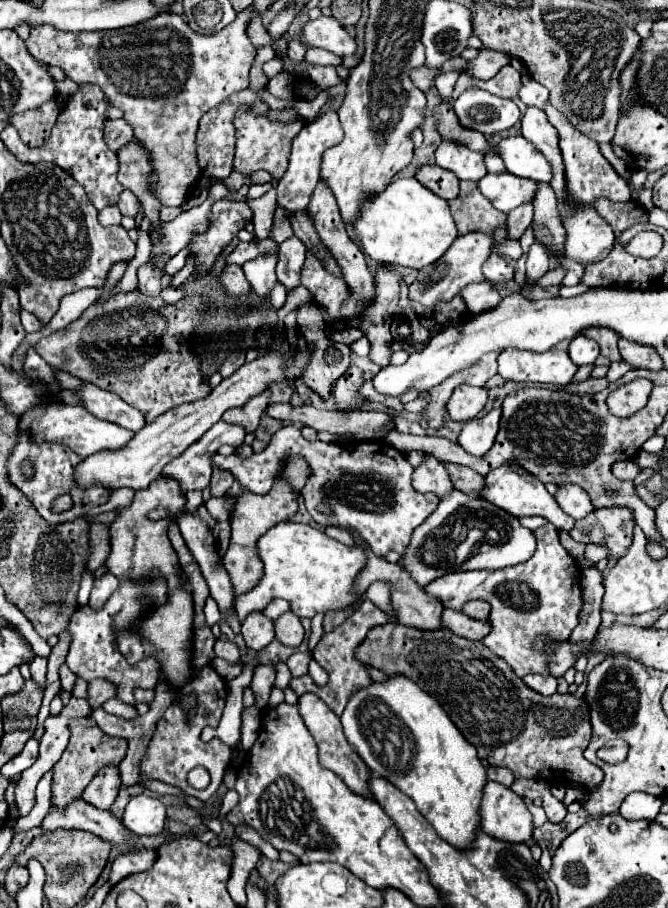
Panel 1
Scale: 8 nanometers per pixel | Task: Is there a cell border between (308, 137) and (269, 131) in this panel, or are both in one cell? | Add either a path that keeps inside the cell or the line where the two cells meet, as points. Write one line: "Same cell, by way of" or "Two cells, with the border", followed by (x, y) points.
Two cells, with the border (278, 180), (286, 172), (292, 141), (300, 133), (302, 127), (305, 126), (305, 122)

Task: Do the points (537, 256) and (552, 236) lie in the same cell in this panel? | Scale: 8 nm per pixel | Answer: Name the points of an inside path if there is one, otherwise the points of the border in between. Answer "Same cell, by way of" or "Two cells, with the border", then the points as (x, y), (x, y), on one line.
Two cells, with the border (536, 240), (538, 240), (540, 243), (545, 243), (546, 247), (548, 247), (548, 251), (552, 253), (552, 261), (550, 261), (550, 270)

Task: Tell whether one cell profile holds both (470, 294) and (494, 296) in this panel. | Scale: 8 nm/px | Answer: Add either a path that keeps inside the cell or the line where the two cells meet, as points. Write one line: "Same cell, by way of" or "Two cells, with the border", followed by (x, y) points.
Same cell, by way of (481, 298)

